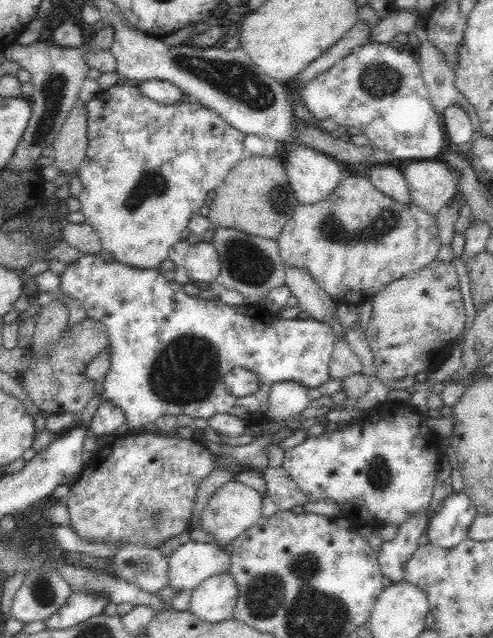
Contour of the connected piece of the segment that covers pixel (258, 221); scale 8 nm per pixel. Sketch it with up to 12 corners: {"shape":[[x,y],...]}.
{"shape":[[249,157],[208,218],[277,240],[298,205],[281,159]]}

